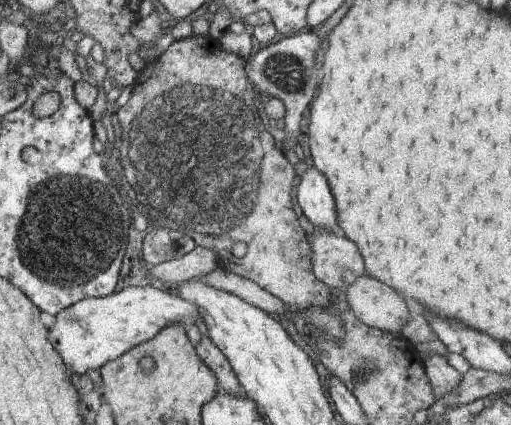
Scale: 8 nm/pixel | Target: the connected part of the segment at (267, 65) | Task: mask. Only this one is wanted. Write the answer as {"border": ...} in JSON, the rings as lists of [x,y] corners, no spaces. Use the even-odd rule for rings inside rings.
{"border":[[[308,29],[301,33],[284,37],[283,39],[271,44],[253,54],[249,64],[247,64],[247,72],[249,80],[253,84],[253,88],[259,93],[261,91],[267,92],[271,97],[277,97],[283,100],[286,106],[285,118],[285,140],[283,141],[283,148],[285,150],[293,151],[294,146],[301,139],[301,120],[305,110],[312,106],[313,98],[319,92],[321,86],[321,38],[317,34]],[[319,65],[319,67],[317,66]],[[291,140],[297,140],[295,144]]]}

